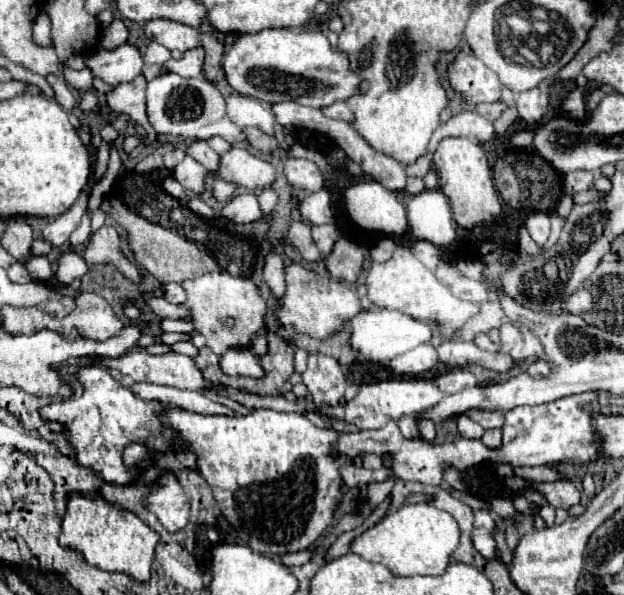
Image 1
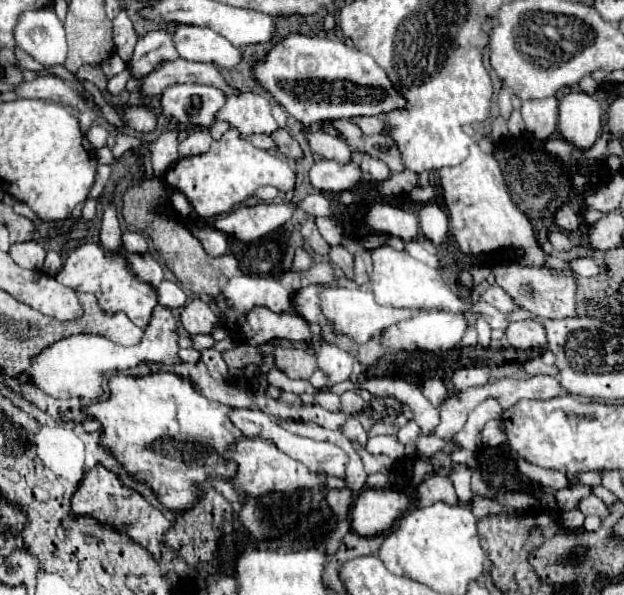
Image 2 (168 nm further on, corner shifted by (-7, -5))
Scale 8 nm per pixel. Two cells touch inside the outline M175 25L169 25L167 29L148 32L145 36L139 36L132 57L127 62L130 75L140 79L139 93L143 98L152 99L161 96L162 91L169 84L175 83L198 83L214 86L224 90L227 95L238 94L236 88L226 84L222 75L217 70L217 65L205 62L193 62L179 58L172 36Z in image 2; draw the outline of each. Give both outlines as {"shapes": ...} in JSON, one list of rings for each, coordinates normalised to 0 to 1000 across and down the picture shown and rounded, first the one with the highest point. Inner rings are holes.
{"shapes":[[[[280,42],[268,49],[237,54],[223,61],[212,96],[204,104],[208,126],[215,131],[231,131],[245,121],[261,103],[282,103],[287,96],[276,61]]],[[[287,97],[282,103],[261,103],[245,121],[223,138],[223,156],[229,165],[244,166],[258,161],[271,141],[317,139],[359,151],[364,160],[381,158],[378,148],[362,141],[348,118],[348,109],[329,104],[309,104]]]]}

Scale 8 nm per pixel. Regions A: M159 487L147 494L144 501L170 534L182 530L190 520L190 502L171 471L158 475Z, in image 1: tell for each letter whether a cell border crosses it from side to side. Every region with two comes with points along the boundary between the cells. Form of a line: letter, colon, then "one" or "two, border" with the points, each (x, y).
A: one

